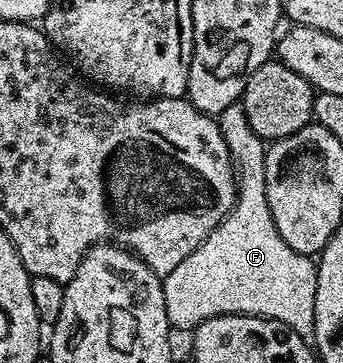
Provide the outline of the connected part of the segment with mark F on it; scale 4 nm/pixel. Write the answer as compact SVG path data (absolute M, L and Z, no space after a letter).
M241 101L229 104L228 108L224 108L222 112L217 114L216 121L224 138L224 144L228 146L230 160L234 163L238 197L234 200L234 207L226 214L226 219L220 222L216 229L191 254L184 256L184 260L180 260L180 264L176 264L176 268L172 268L172 272L168 272L162 278L164 308L168 312L168 320L175 331L186 330L186 332L190 332L193 331L194 327L199 326L201 322L208 320L212 316L220 316L221 314L255 314L258 318L280 320L288 328L292 328L298 333L301 338L309 339L314 333L314 305L316 304L316 272L318 271L318 267L311 255L296 252L292 248L288 248L288 244L284 244L284 240L272 220L272 212L268 208L268 184L266 183L267 143L260 136L256 136L256 132L252 132L252 124L248 124L248 116L244 112Z

